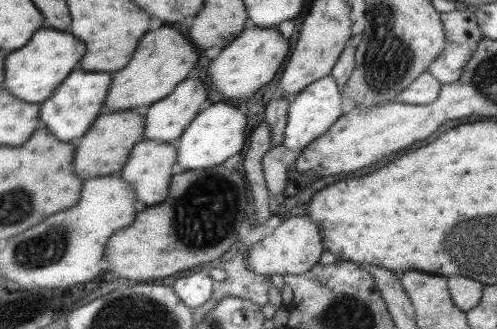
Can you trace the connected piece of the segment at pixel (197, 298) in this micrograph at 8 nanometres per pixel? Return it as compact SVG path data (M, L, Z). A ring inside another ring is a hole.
M205 269L175 279L172 286L181 301L195 311L211 299L216 284L209 271Z

